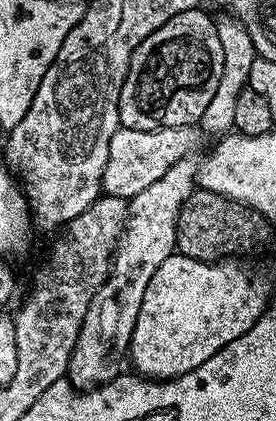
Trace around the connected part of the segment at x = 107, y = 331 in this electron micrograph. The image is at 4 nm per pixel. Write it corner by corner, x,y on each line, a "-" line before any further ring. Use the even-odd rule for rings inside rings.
195,159
179,160
158,178
158,182
146,186
142,194
132,197
126,204
124,218
124,233
116,243
116,250
112,253
112,267
108,269
108,277
104,285
97,290
90,306
86,310
86,318
78,336
78,342
70,354
67,379
75,388
87,390
96,388
99,384
110,382
114,377
121,375
123,364
132,347
134,326
138,322
138,310
142,310
142,298
146,298
146,286
150,286
150,278
158,271
158,266
166,262
176,252
176,219
192,193
198,188
198,164

